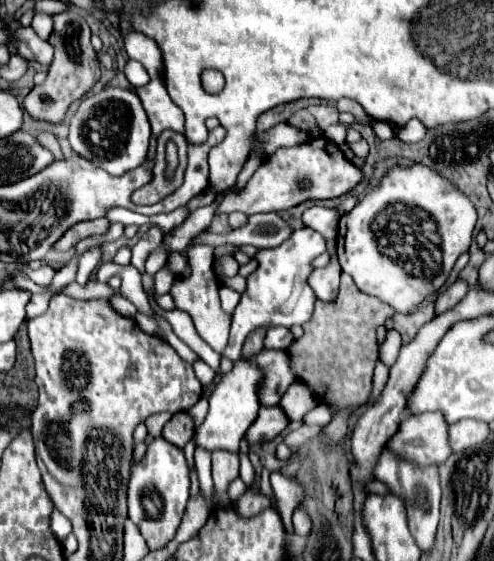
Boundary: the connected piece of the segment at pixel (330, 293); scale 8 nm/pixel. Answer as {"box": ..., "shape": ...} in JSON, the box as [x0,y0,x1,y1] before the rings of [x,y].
{"box":[307,255,341,301],"shape":[[[331,255],[329,265],[323,269],[315,269],[311,277],[307,277],[307,283],[315,291],[317,299],[335,301],[339,291],[339,275],[341,275],[341,267],[337,263],[337,255]]]}

